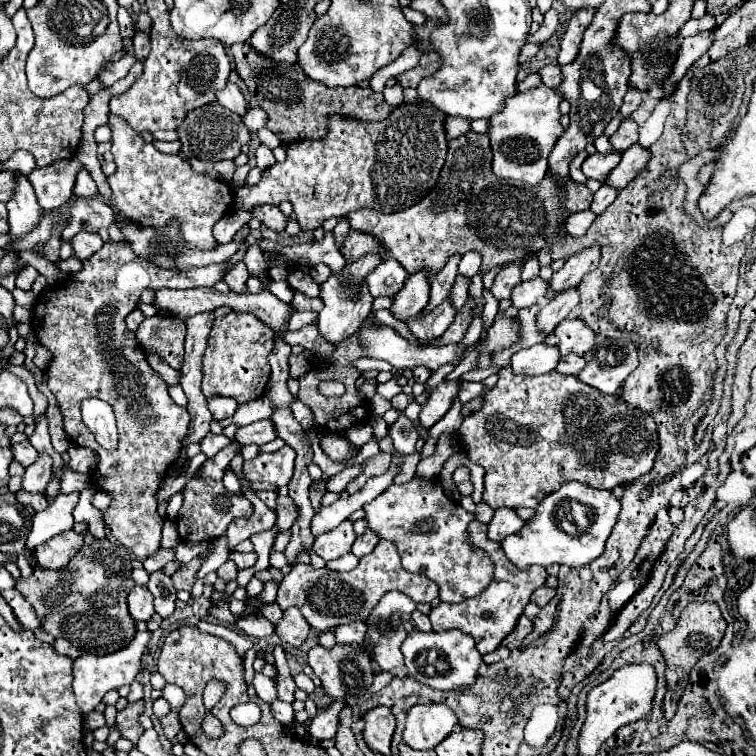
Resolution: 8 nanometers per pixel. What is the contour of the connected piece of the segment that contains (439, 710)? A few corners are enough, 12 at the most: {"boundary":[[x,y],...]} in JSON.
{"boundary":[[449,706],[409,708],[403,740],[431,750],[457,724]]}

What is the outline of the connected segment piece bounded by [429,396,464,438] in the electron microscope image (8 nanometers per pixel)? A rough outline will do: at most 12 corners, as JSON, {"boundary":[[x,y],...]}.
{"boundary":[[455,396],[447,416],[441,418],[429,432],[441,436],[455,432],[464,417],[459,396]]}

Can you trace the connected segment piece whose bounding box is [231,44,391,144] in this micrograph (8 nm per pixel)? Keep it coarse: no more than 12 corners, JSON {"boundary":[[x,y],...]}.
{"boundary":[[231,46],[249,106],[285,144],[317,140],[327,116],[385,120],[371,88],[327,88],[299,64]]}

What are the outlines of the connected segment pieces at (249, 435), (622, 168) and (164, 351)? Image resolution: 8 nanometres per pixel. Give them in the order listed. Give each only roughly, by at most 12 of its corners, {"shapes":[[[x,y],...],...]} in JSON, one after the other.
{"shapes":[[[271,420],[241,426],[235,440],[241,446],[263,446],[275,440]],[[641,144],[621,154],[621,162],[609,174],[613,188],[625,188],[651,154]],[[151,316],[135,332],[145,352],[183,364],[185,322]]]}

